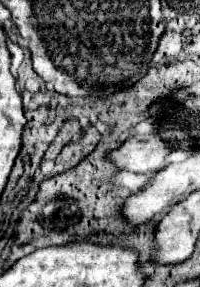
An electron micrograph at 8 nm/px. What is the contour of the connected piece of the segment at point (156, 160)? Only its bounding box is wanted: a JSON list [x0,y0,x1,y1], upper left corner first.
[108,135,172,175]

